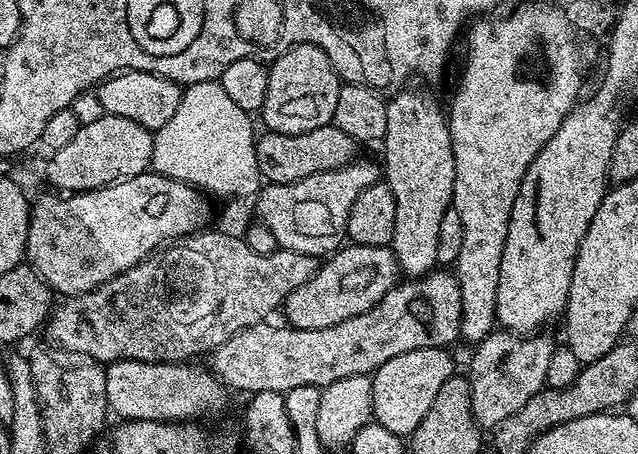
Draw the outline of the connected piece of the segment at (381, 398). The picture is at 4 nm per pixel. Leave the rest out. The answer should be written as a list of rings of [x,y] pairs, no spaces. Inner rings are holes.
[[[421,349],[388,359],[384,367],[372,374],[373,420],[398,437],[409,438],[416,427],[420,427],[420,419],[428,415],[428,407],[432,407],[432,399],[436,399],[436,391],[440,391],[440,387],[455,376],[454,361],[448,354],[446,349]]]

